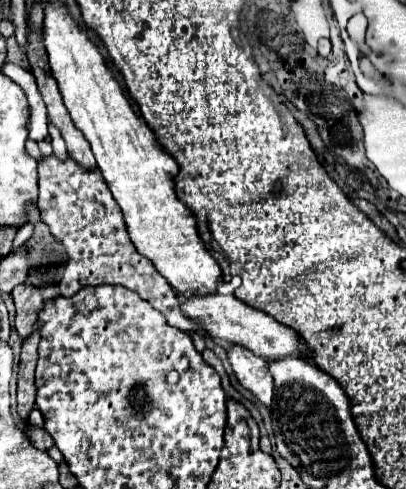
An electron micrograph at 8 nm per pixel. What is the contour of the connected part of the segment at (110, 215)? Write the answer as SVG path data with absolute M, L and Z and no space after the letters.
M55 154L43 158L39 162L39 210L41 220L49 226L51 234L65 246L67 250L67 268L59 282L63 296L73 296L85 286L97 284L119 284L133 292L137 292L143 300L147 300L153 308L157 308L171 326L179 328L185 334L201 334L209 336L207 330L183 314L175 290L171 284L155 272L155 266L141 256L123 222L123 214L115 204L107 184L99 170L87 170L79 166L73 158L59 160Z

